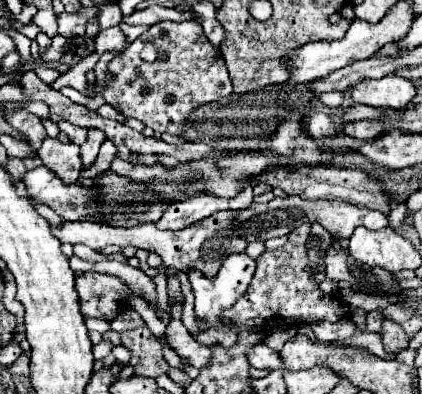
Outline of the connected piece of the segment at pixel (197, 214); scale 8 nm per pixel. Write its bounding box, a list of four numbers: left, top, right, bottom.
[157,184,253,230]

